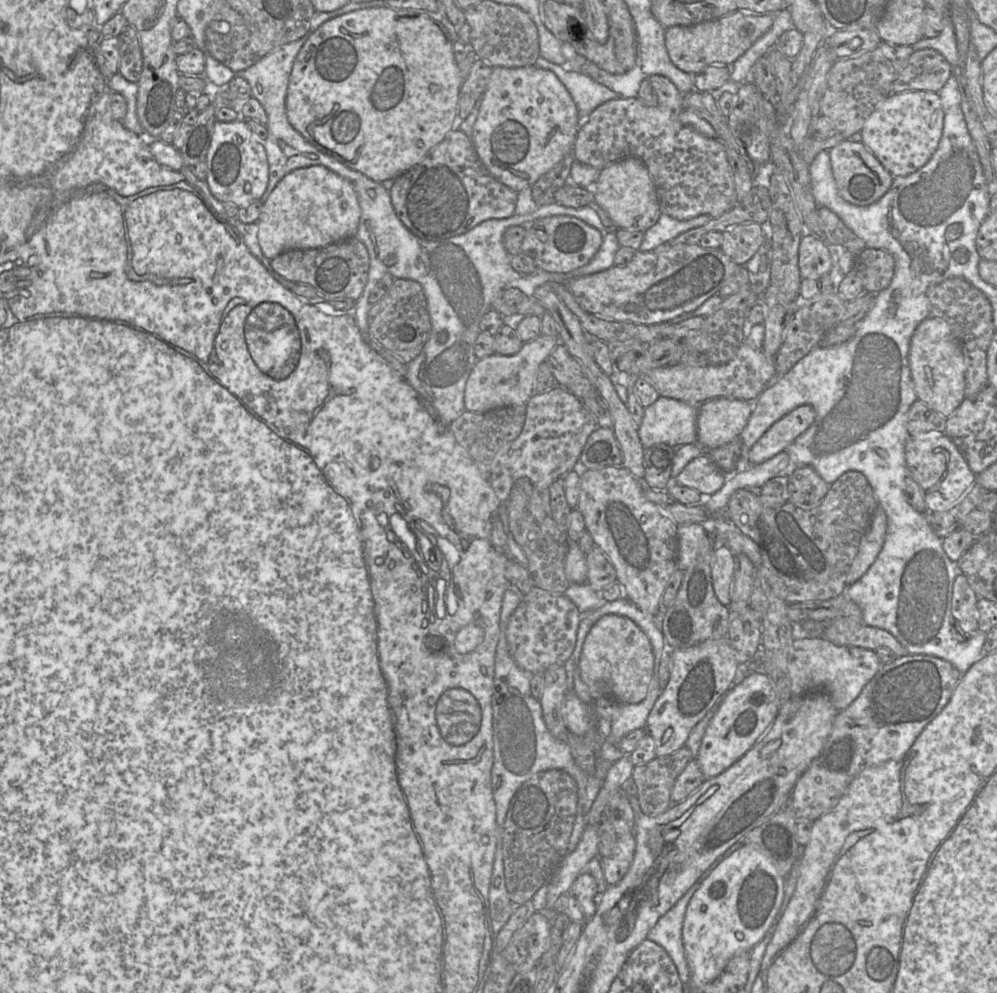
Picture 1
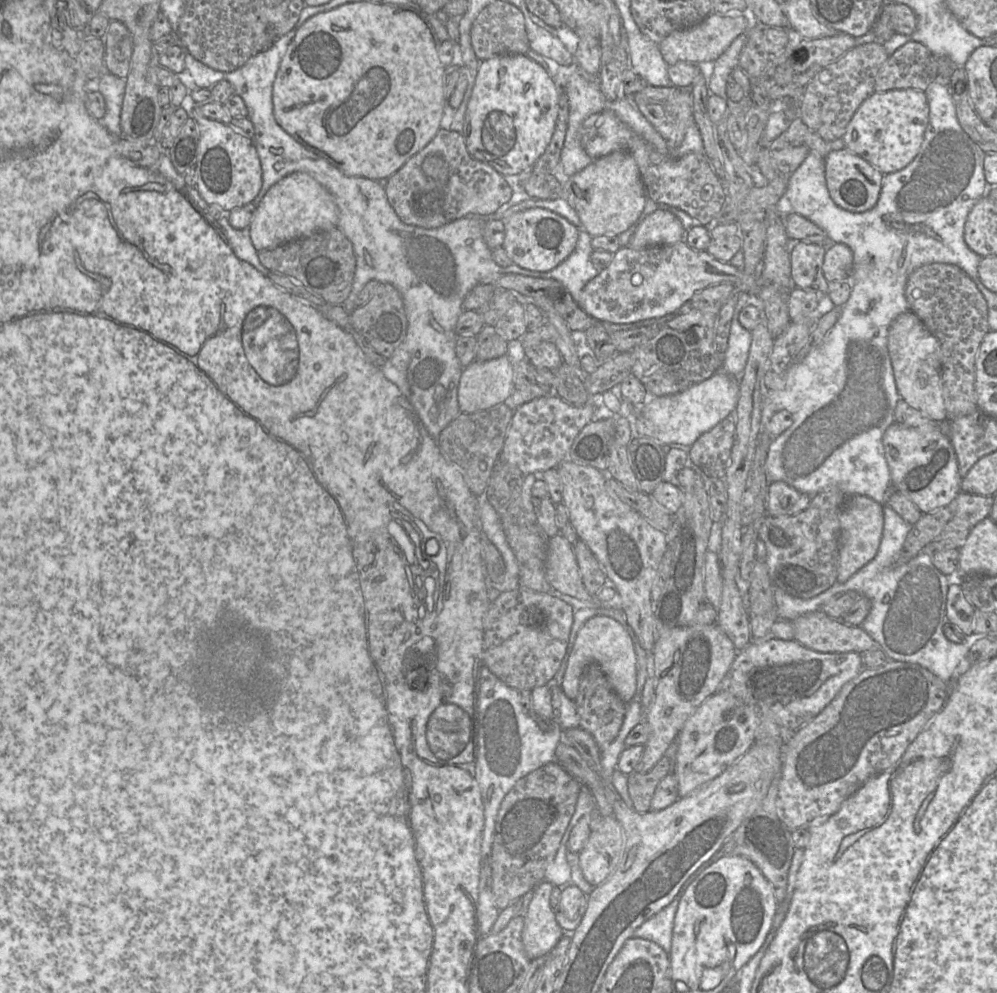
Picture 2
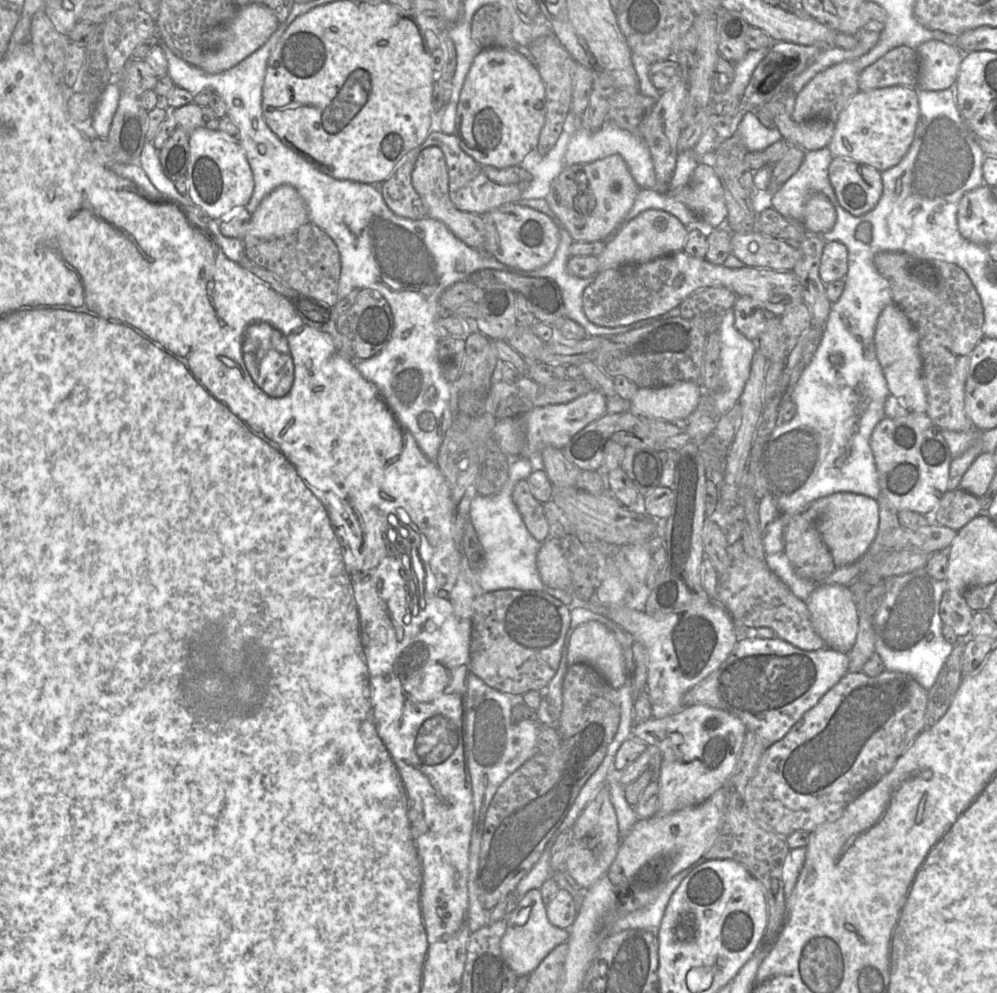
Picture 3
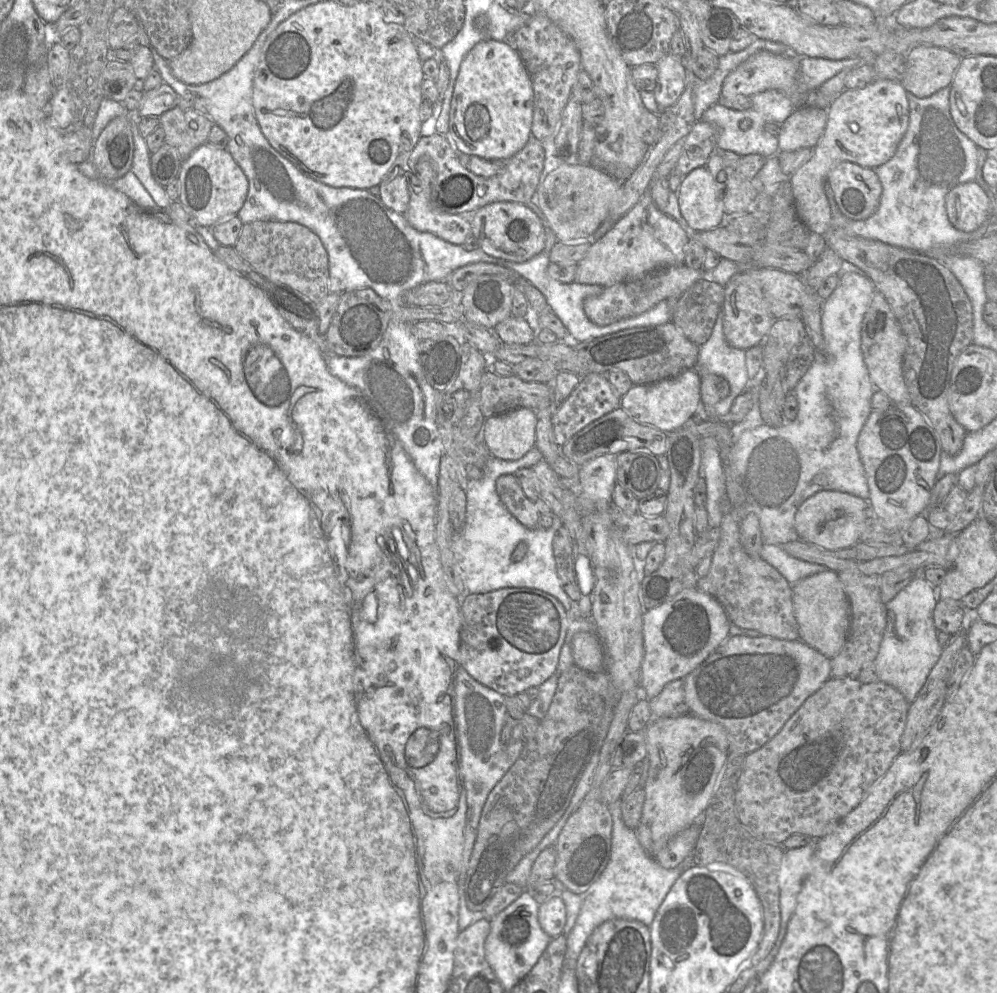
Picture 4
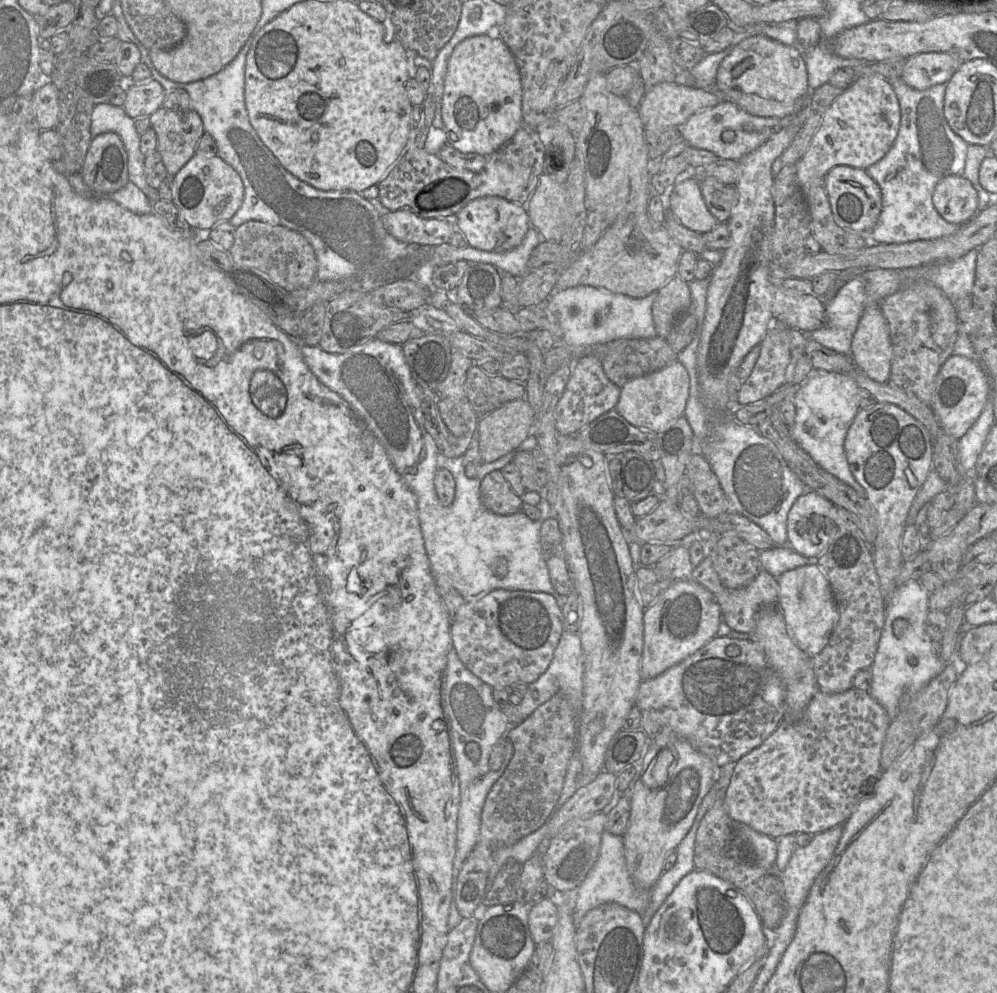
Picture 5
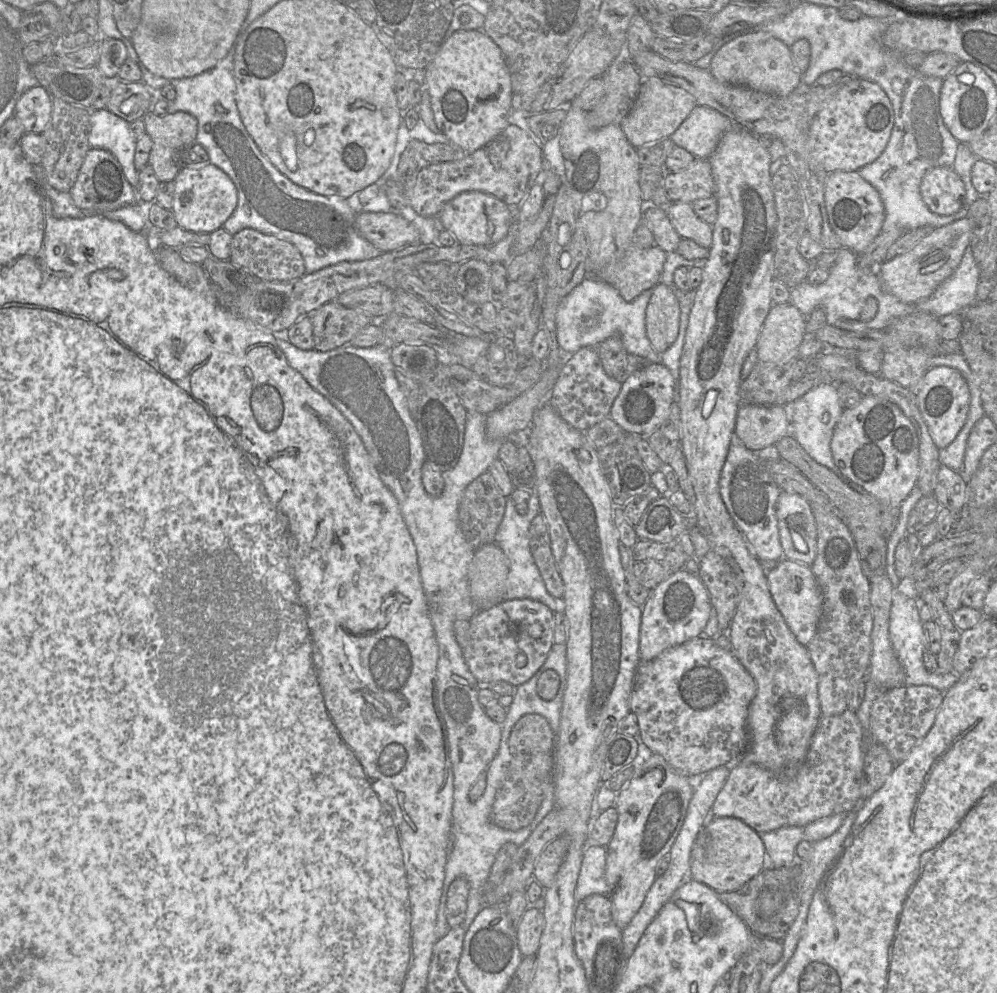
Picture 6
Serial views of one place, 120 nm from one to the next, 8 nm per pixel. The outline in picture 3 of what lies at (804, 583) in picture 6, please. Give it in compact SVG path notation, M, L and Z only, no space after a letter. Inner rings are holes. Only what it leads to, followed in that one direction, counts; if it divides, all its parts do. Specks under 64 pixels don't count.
M820 583L812 591L805 603L810 613L812 626L824 640L826 647L848 653L856 641L859 626L856 603L849 586Z

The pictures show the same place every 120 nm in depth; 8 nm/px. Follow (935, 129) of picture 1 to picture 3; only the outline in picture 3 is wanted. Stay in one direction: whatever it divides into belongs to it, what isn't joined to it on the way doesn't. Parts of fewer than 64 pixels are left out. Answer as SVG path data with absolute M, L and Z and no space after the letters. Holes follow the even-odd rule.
M890 86L859 91L840 113L827 146L833 158L842 157L879 172L896 166L908 152L919 118L917 88Z

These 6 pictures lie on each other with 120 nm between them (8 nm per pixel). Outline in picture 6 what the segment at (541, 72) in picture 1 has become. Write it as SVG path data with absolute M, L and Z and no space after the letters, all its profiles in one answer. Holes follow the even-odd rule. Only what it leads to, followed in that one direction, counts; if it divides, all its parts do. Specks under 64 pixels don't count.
M458 30L445 38L432 62L425 69L434 118L440 132L465 152L473 152L499 135L508 125L512 107L512 84L503 53L483 30Z

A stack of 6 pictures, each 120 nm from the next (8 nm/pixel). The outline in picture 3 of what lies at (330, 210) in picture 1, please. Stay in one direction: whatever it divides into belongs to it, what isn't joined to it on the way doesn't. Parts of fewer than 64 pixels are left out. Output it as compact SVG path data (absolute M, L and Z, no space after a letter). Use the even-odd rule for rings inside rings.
M283 184L269 193L252 213L247 232L242 240L245 246L254 246L260 241L293 233L309 222L308 209L298 191L289 184Z

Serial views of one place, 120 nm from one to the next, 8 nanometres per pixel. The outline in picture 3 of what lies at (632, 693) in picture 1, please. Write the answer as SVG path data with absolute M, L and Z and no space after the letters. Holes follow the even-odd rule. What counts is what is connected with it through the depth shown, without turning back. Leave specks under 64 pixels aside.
M598 621L578 626L570 637L567 667L577 663L593 666L615 689L626 681L622 648L612 631Z

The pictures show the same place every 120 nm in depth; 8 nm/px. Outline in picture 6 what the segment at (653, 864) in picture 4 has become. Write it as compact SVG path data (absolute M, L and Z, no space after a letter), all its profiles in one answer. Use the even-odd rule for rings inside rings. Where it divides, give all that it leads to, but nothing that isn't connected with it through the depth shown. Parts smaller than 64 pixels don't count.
M586 846L575 887L576 901L580 901L591 894L603 896L610 894L610 887L605 877L606 856L606 847Z

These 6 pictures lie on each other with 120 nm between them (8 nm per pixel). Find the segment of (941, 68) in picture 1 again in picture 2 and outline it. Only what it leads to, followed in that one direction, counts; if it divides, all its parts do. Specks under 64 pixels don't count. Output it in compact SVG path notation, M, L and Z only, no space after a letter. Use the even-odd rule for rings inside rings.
M910 41L897 49L881 66L875 92L897 89L925 91L939 79L939 58L925 45Z

